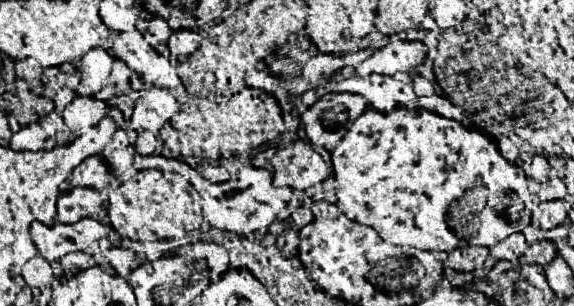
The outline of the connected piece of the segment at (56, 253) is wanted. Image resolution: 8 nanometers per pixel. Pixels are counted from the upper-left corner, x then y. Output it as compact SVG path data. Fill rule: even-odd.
M85 218L75 224L53 224L43 226L41 222L31 224L31 238L37 252L47 262L59 262L65 254L89 248L99 236L99 222L95 218Z

